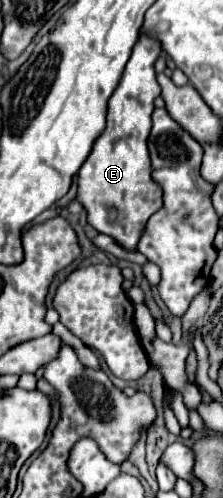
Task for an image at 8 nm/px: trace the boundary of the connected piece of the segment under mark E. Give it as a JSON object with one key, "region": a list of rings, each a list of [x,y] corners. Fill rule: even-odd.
{"region":[[[140,34],[122,80],[108,100],[106,128],[96,138],[90,156],[78,172],[78,200],[88,212],[88,222],[128,250],[136,248],[146,220],[162,208],[162,190],[150,176],[152,170],[146,146],[152,128],[150,114],[154,110],[154,98],[160,96],[154,70],[154,62],[160,52],[162,48],[158,40],[148,34]]]}

